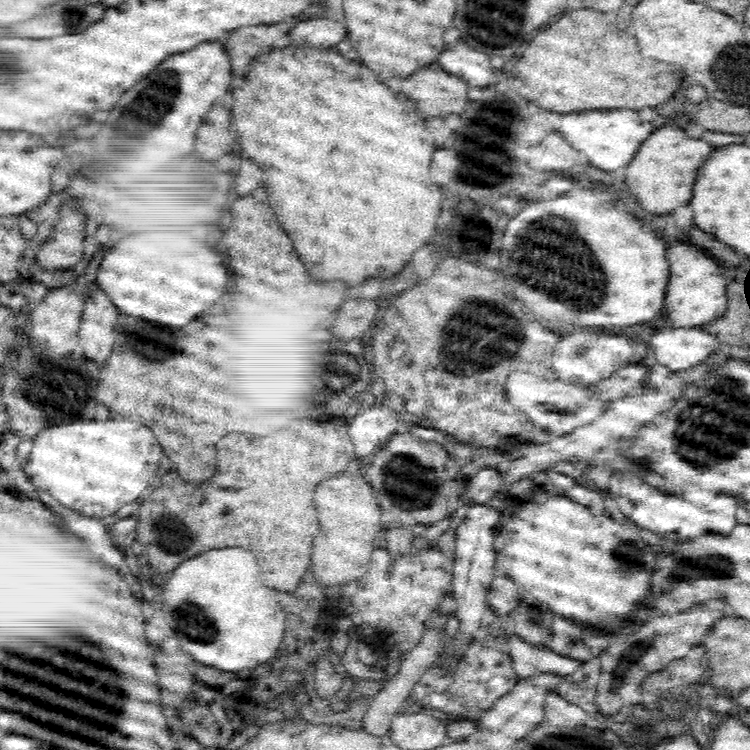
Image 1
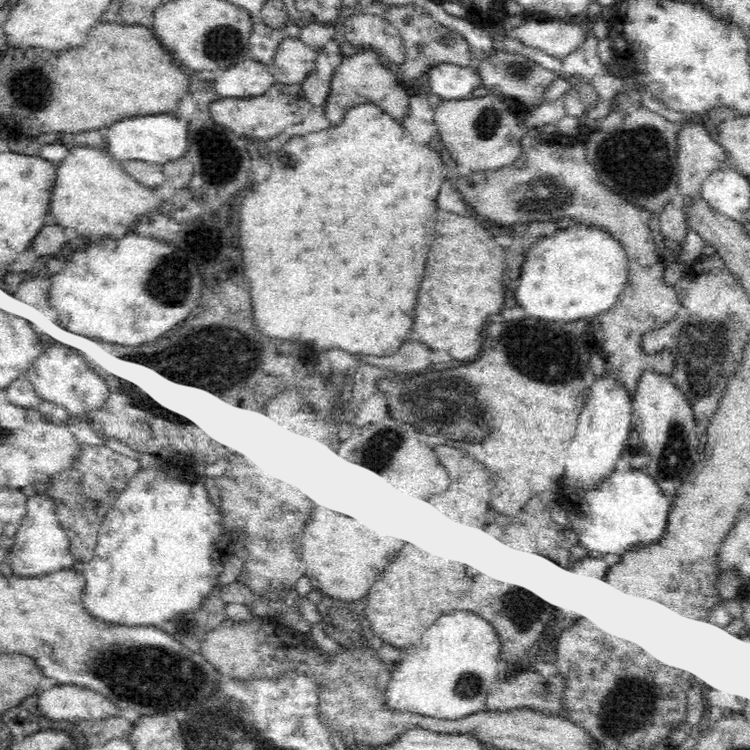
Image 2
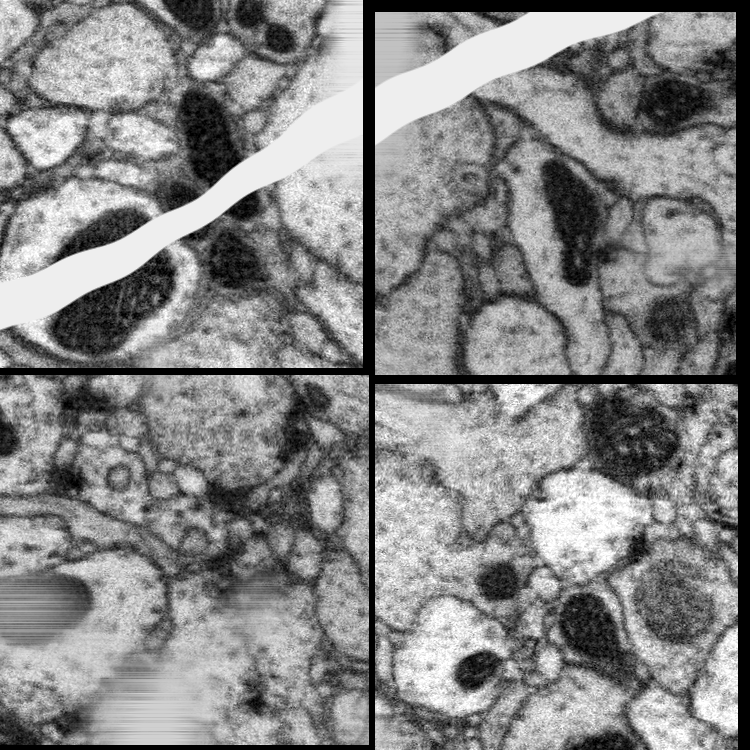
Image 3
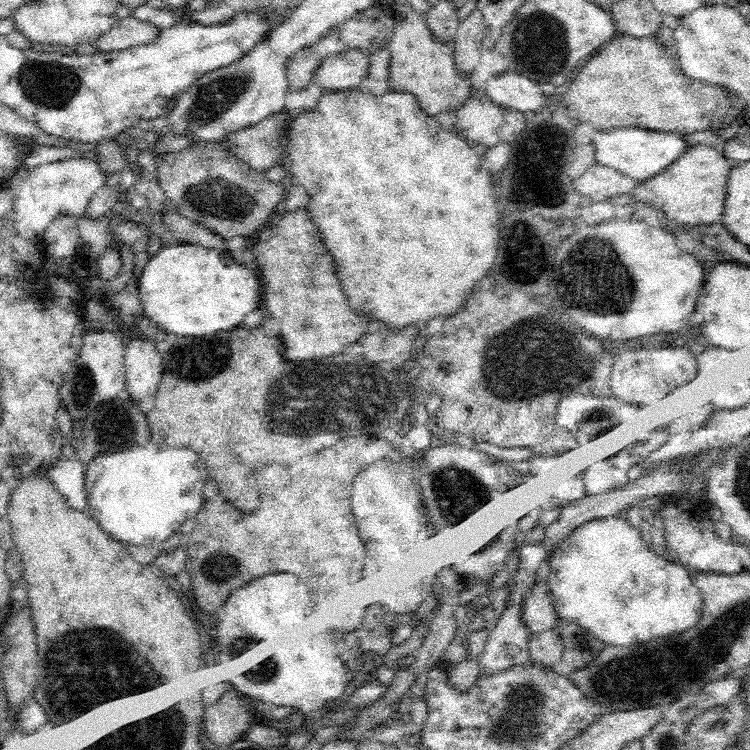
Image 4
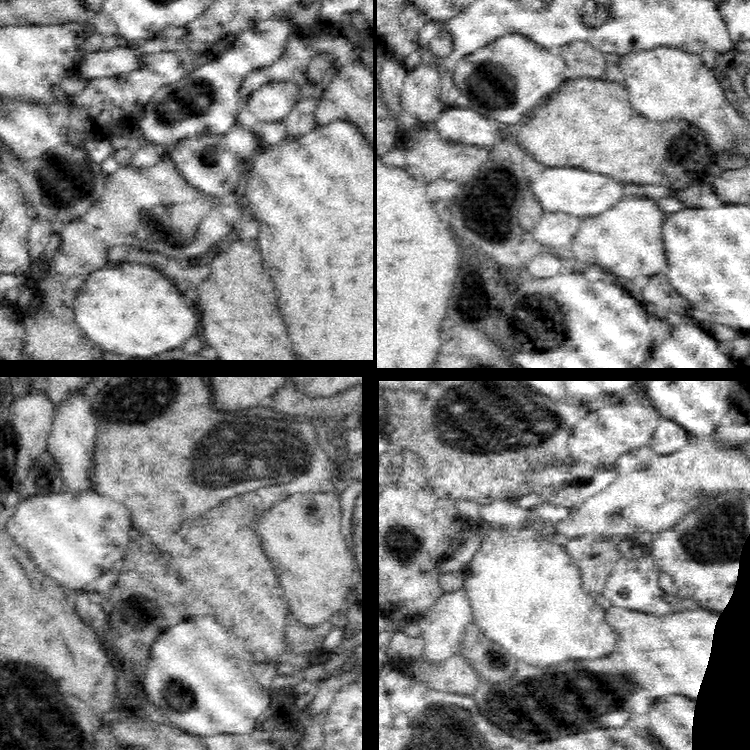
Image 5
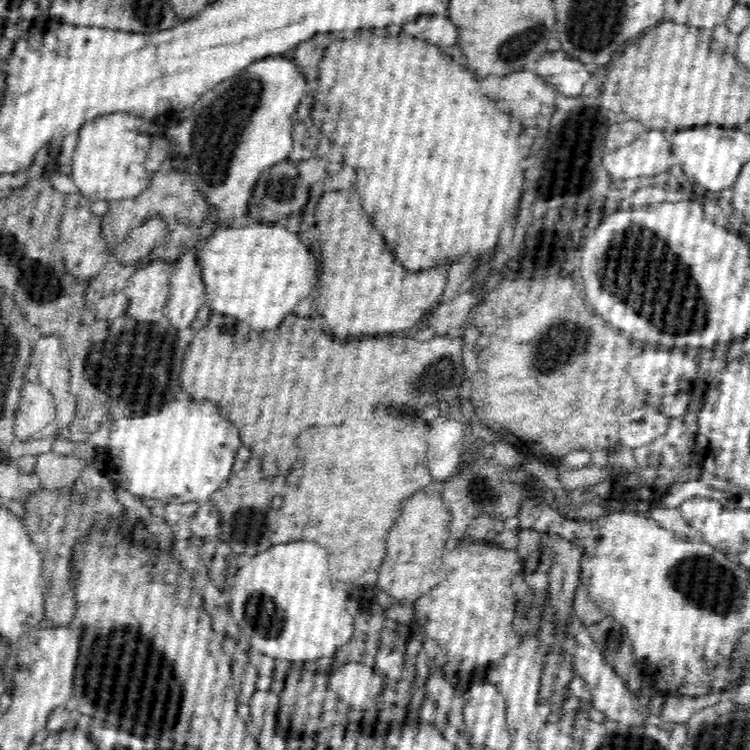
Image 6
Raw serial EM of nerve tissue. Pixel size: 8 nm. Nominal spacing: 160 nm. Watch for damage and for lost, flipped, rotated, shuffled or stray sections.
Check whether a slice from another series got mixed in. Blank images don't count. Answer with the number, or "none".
none

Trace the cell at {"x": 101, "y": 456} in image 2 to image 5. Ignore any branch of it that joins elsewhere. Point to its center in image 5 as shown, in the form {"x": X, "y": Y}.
{"x": 594, "y": 555}

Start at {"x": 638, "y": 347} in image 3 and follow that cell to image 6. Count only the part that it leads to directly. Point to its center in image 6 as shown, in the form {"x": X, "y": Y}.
{"x": 147, "y": 289}

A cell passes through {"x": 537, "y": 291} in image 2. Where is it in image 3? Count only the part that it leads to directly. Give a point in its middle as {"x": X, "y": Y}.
{"x": 518, "y": 351}

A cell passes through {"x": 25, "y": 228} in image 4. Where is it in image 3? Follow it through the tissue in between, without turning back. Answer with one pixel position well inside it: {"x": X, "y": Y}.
{"x": 680, "y": 239}

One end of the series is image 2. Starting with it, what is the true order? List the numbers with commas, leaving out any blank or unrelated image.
2, 5, 4, 1, 6, 3

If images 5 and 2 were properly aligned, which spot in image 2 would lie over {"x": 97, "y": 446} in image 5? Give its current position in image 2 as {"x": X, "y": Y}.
{"x": 585, "y": 403}

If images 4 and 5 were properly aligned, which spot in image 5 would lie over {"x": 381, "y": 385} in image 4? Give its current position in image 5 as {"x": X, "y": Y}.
{"x": 312, "y": 431}

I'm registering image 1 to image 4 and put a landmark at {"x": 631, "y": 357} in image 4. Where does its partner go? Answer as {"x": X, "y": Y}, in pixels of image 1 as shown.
{"x": 585, "y": 341}

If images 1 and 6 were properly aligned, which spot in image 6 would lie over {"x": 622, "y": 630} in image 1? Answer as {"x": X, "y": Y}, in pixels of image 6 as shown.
{"x": 693, "y": 646}

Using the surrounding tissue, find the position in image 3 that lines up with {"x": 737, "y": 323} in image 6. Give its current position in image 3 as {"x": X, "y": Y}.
{"x": 38, "y": 331}

